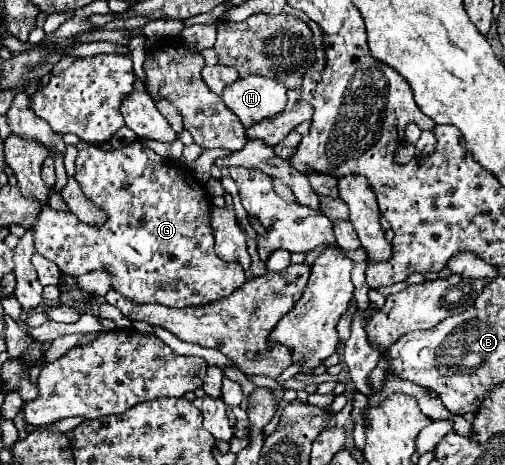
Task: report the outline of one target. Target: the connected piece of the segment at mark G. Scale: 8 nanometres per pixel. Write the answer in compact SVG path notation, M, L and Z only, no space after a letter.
M79 142L77 150L75 180L81 184L85 196L109 214L109 220L103 228L93 228L79 222L71 212L55 212L49 206L39 212L37 224L33 226L35 250L53 260L63 274L77 278L93 268L109 268L109 272L113 272L113 290L137 300L137 304L157 302L171 308L205 306L231 296L245 284L245 270L241 264L229 264L213 250L213 230L209 224L211 200L205 186L195 180L187 166L155 154L141 142L111 152Z

